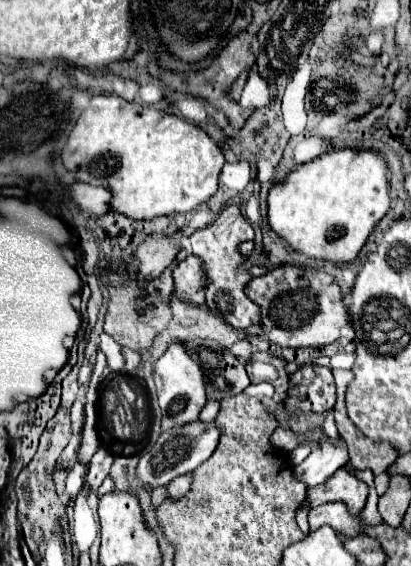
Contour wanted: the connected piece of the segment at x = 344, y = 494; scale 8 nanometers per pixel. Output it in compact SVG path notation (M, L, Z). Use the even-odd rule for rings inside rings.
M339 468L325 482L325 486L317 486L317 488L313 488L313 492L307 494L307 504L313 508L313 506L341 500L349 506L349 510L353 510L353 514L359 514L365 506L367 492L369 490L367 490L367 484L363 480L359 480L347 468Z

